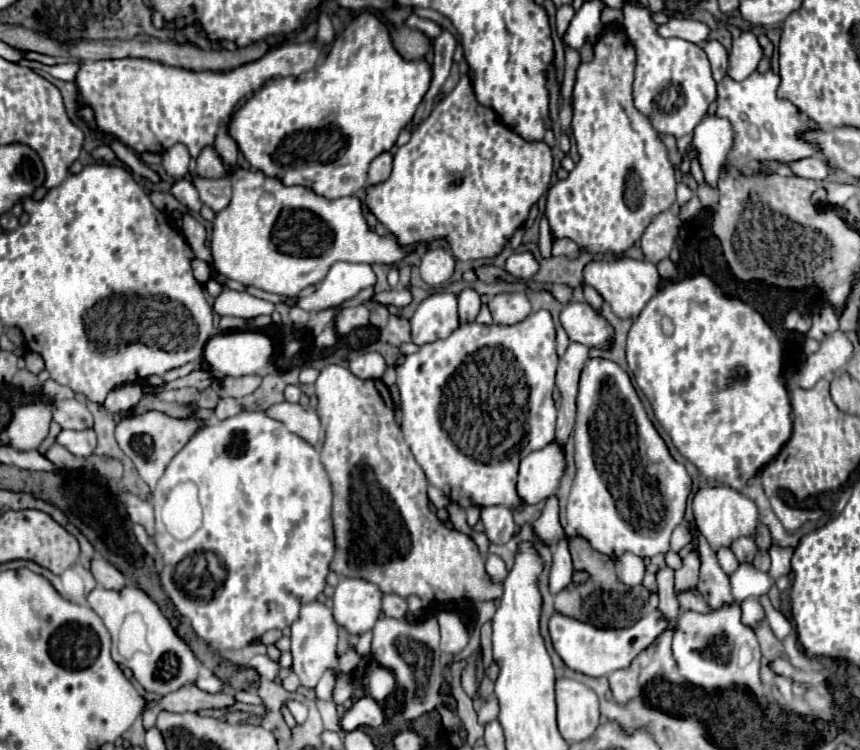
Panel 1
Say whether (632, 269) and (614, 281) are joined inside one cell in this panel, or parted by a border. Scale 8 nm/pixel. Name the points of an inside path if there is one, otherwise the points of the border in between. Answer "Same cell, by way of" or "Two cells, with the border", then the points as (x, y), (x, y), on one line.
Same cell, by way of (624, 270)

